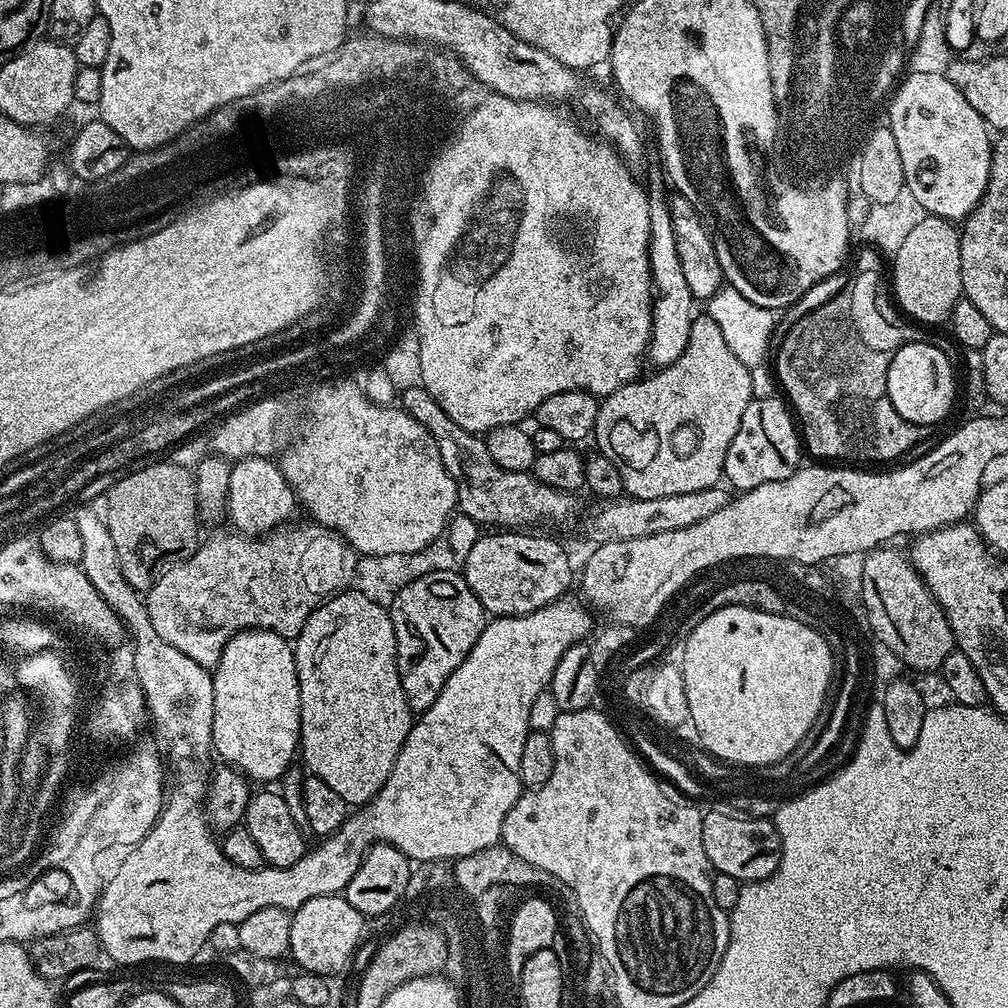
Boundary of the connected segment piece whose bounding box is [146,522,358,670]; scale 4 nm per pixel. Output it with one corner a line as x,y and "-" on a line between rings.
307,522
308,524
296,523
289,523
287,526
277,528
274,532
255,538
243,534
231,536
228,532
222,533
221,536
212,536
209,540
207,537
206,542
201,543
198,551
193,554
196,557
196,564
192,564
192,568
188,568
188,572
180,572
180,576
169,576
165,572
164,577
153,588
147,589
146,603
150,614
150,622
154,626
154,630
158,630
158,638
162,638
162,642
170,642
170,646
174,646
174,650
182,650
182,654
186,654
186,658
194,658
194,662
198,662
204,668
212,670
219,662
220,655
226,644
230,642
230,638
234,638
238,632
243,632
249,628
261,628
266,632
273,632
285,638
297,636
302,630
306,618
310,618
310,614
319,604
324,604
337,592
345,591
355,581
358,554
344,541
343,536
332,528
327,528
315,522

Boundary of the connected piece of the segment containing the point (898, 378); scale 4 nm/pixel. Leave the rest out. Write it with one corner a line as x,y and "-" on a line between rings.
914,340
903,344
892,356
890,370
886,374
886,390
890,394
890,402
894,402
894,410
898,410
902,418
911,424
929,426
947,418
956,400
956,392
958,396
958,380
956,384
952,364
938,345

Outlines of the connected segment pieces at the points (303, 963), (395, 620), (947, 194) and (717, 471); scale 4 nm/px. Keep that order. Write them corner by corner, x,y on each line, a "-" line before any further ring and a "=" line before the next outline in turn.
343,895
310,898
310,902
292,912
288,947
291,959
296,959
297,969
319,976
335,977
335,972
340,972
353,963
356,949
366,936
364,924
366,917
354,910
354,906
350,906
=
459,571
432,572
410,582
398,591
390,611
402,690
413,713
419,714
442,694
446,678
462,666
466,654
470,654
474,642
478,642
486,613
=
909,71
890,96
886,127
894,134
898,154
902,157
902,174
907,195
913,196
929,216
951,222
963,222
978,206
990,178
993,137
988,123
962,98
962,90
942,73
924,74
=
701,314
693,319
690,326
690,338
686,342
686,350
682,350
682,354
673,364
653,371
653,373
653,376
646,377
647,375
645,375
643,378
633,380
631,384
614,390
610,395
600,400
594,433
594,441
596,440
597,444
595,447
600,454
608,458
618,468
618,474
622,474
625,493
634,500
670,498
670,494
694,494
698,490
717,487
724,475
726,450
730,450
730,442
734,442
734,434
738,434
738,426
742,426
742,414
746,414
746,406
750,406
750,402
754,398
754,392
752,392
753,369
740,362
733,350
730,350
717,322
707,314

